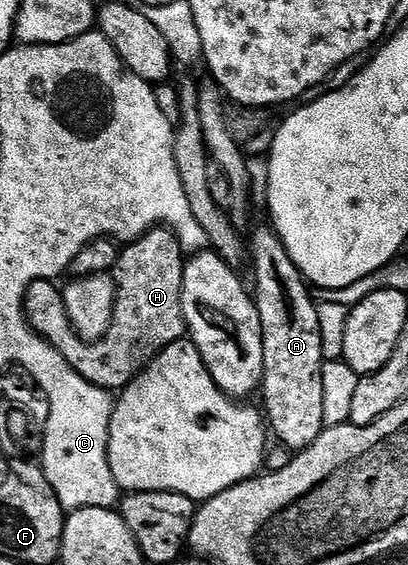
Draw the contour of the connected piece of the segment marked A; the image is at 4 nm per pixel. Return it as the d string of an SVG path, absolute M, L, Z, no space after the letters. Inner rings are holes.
M269 224L260 226L251 237L248 237L248 257L249 260L254 260L252 296L260 315L264 339L264 371L260 386L260 397L262 393L262 401L266 404L264 417L268 422L269 432L273 436L275 433L288 448L294 449L290 451L305 451L312 443L316 443L322 430L327 428L324 419L324 379L322 378L324 330L318 318L318 305L310 298L311 286Z

